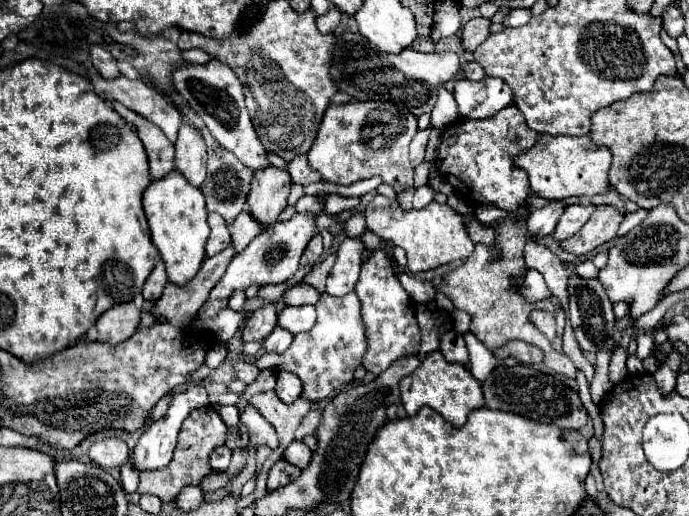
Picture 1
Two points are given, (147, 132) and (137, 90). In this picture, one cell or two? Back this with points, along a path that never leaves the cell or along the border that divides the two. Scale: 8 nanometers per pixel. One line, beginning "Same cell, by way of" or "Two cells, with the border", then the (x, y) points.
Two cells, with the border (108, 102), (116, 101), (122, 103), (126, 108), (141, 114), (150, 122), (156, 124), (158, 128), (161, 128), (170, 142), (175, 143)

